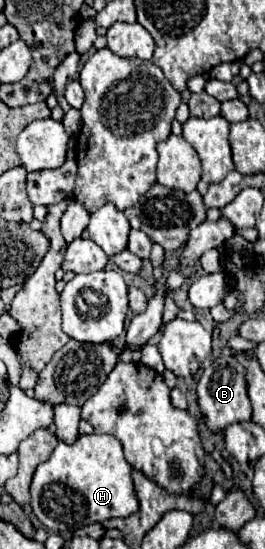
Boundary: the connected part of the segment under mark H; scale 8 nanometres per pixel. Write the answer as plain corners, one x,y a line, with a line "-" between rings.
80,435
72,445
60,441
32,477
32,513
44,529
54,533
74,533
90,523
128,517
138,509
130,471
132,467
124,459
122,443
114,435

